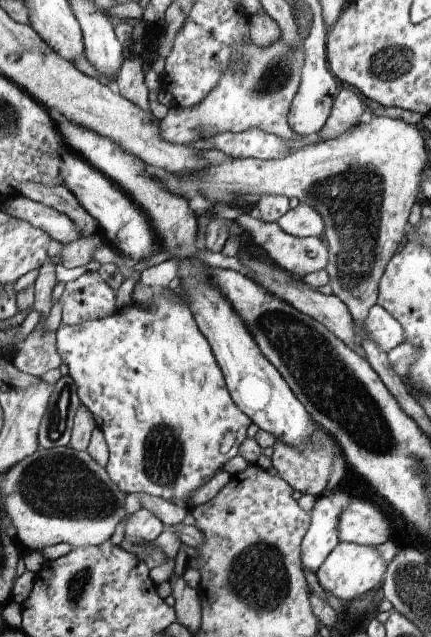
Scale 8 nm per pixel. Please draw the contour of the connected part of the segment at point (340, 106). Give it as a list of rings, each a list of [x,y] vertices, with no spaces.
[[[342,89],[337,93],[330,115],[318,133],[320,139],[331,140],[351,130],[361,122],[360,117],[365,111],[368,111],[366,103],[362,102],[354,91]]]

